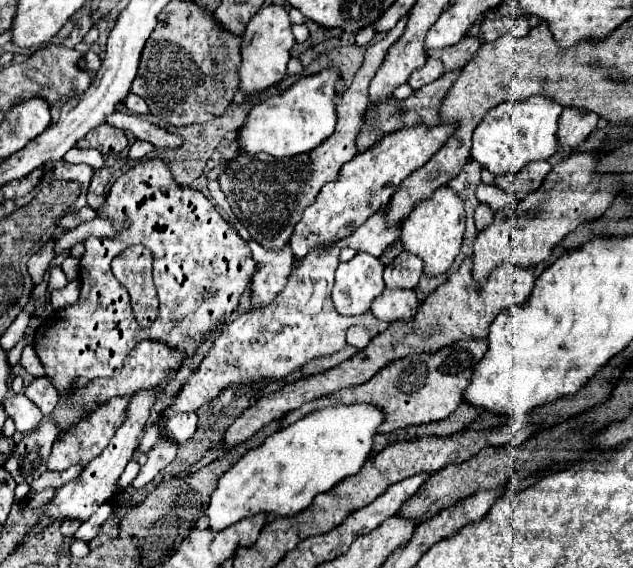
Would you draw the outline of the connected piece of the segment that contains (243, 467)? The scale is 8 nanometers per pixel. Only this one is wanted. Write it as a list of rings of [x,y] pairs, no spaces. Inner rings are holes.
[[[353,403],[353,405],[331,407],[331,411],[319,409],[317,413],[309,413],[303,419],[295,421],[293,425],[279,429],[277,433],[267,437],[261,447],[245,453],[221,477],[217,489],[211,495],[209,507],[205,511],[209,517],[209,527],[215,531],[221,531],[253,513],[265,511],[265,513],[273,513],[277,517],[291,517],[291,515],[299,513],[301,509],[309,507],[315,495],[329,491],[343,477],[355,475],[365,465],[365,461],[369,459],[369,455],[373,451],[373,439],[375,439],[377,429],[383,419],[385,419],[385,411],[377,409],[377,405]]]

